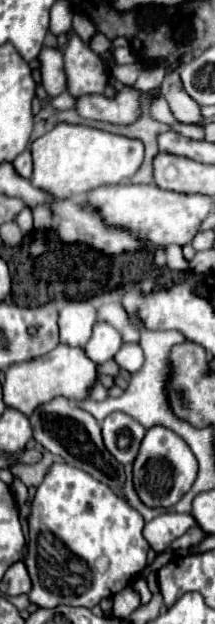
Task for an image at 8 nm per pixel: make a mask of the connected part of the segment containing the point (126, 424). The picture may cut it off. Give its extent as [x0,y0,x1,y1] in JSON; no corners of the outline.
[103,412,147,464]

